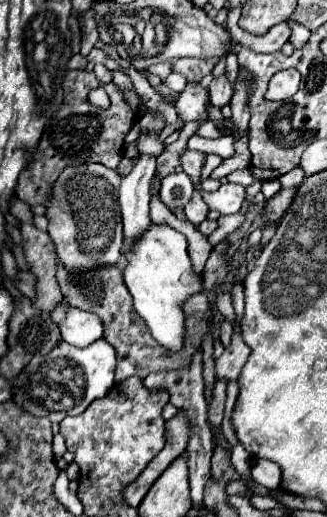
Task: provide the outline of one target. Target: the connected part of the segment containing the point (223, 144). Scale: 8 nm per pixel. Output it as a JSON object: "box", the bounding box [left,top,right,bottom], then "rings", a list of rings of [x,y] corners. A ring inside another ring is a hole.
{"box":[187,135,235,159],"rings":[[[193,135],[187,142],[187,147],[191,150],[201,151],[205,154],[216,154],[223,159],[234,155],[235,139],[232,135],[223,135],[217,139],[208,139]]]}

